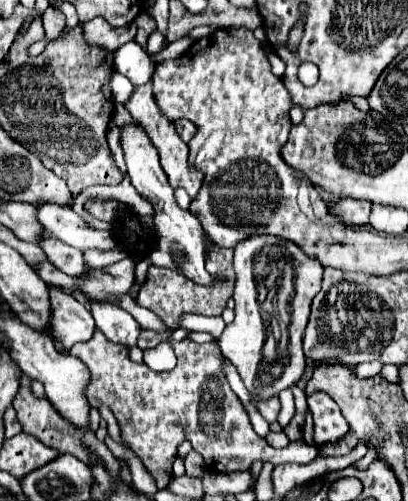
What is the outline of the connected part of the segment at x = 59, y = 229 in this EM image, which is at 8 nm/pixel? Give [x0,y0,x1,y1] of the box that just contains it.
[37,203,117,249]

